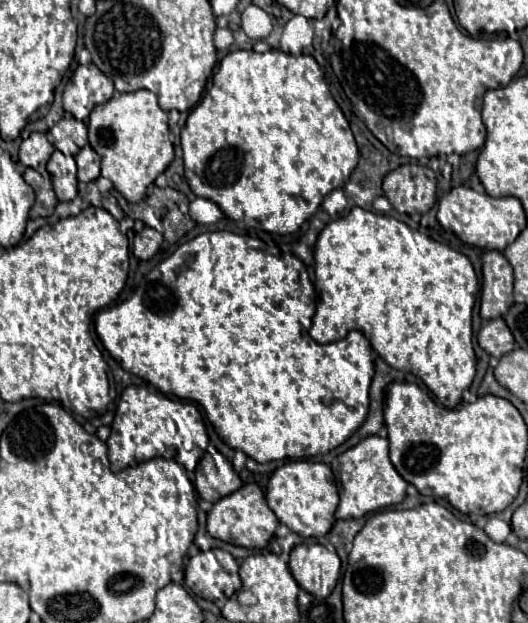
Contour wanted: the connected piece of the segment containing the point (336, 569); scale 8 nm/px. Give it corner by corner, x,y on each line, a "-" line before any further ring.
318,543
296,545
290,553
290,571
298,585
314,597
328,597
340,577
340,557

